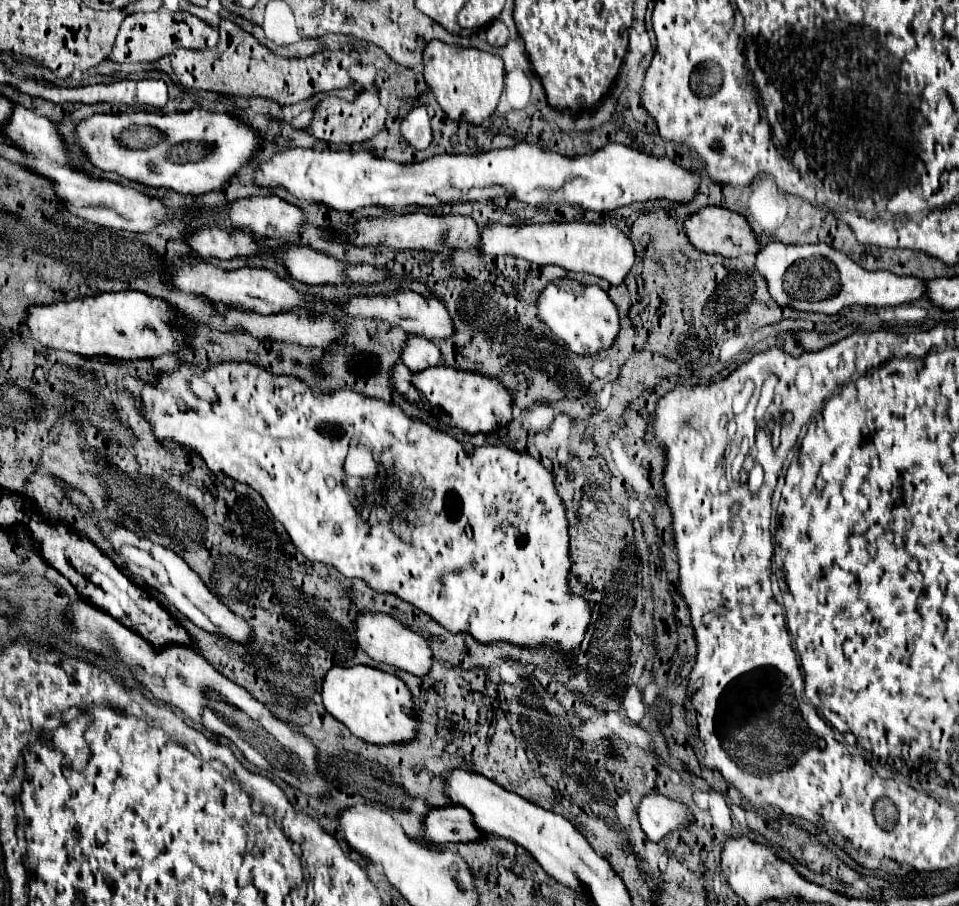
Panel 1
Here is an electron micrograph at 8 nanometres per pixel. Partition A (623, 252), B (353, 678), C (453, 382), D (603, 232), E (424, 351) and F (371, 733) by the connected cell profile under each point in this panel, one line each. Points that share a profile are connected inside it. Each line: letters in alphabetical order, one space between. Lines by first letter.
A D
B F
C
E

